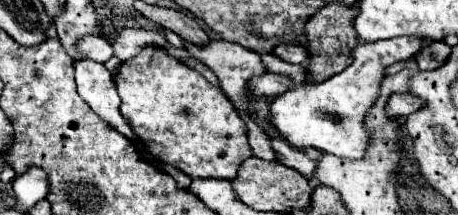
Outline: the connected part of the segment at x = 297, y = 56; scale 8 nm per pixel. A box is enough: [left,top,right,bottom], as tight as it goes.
[273,43,309,63]

